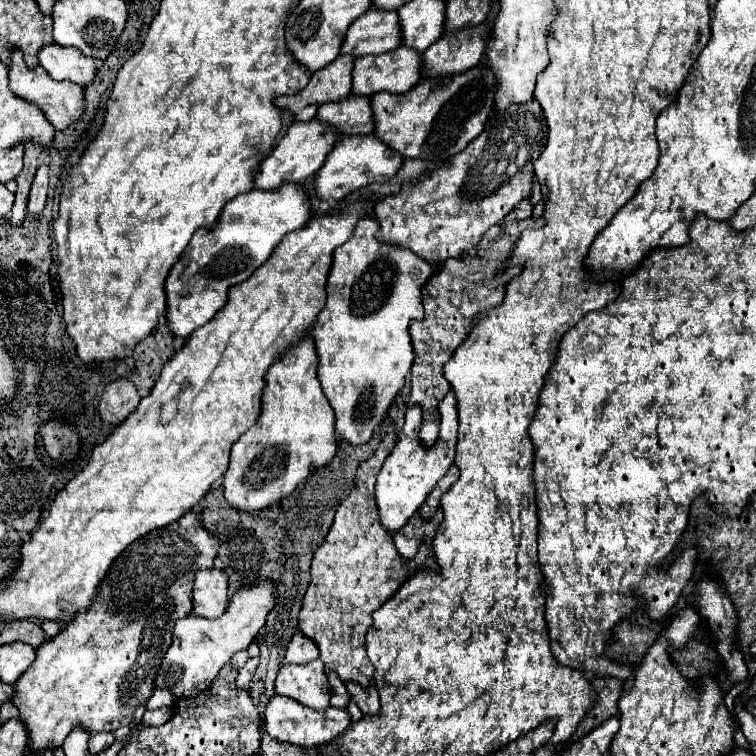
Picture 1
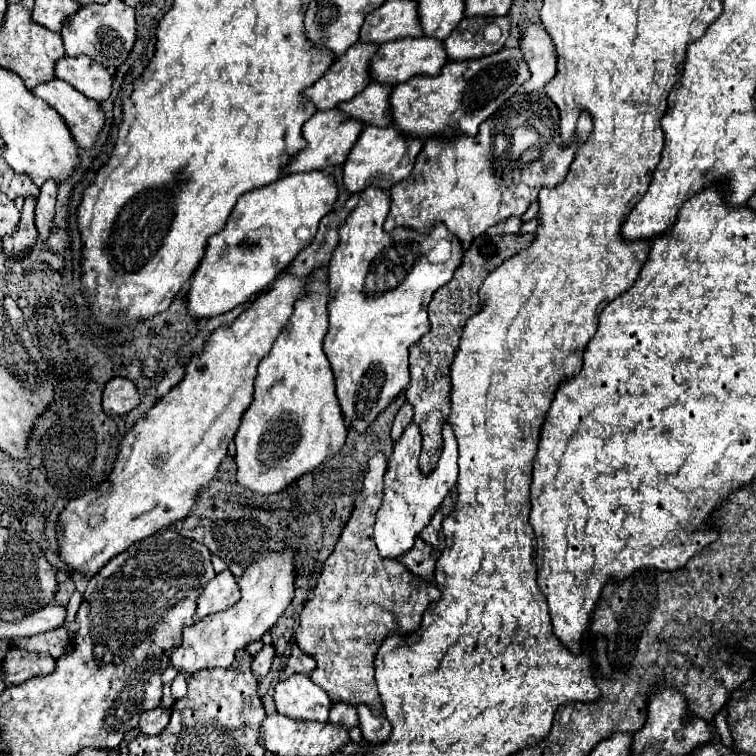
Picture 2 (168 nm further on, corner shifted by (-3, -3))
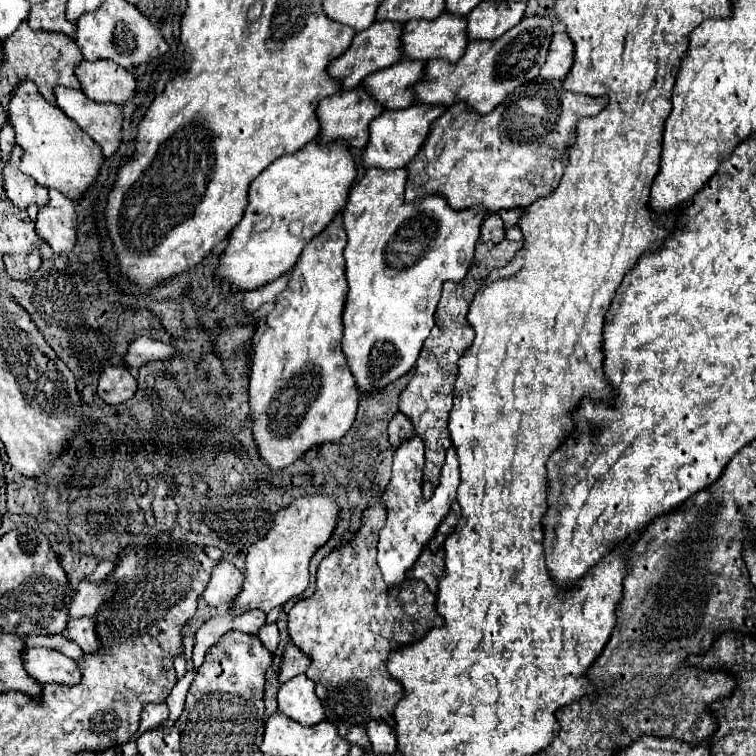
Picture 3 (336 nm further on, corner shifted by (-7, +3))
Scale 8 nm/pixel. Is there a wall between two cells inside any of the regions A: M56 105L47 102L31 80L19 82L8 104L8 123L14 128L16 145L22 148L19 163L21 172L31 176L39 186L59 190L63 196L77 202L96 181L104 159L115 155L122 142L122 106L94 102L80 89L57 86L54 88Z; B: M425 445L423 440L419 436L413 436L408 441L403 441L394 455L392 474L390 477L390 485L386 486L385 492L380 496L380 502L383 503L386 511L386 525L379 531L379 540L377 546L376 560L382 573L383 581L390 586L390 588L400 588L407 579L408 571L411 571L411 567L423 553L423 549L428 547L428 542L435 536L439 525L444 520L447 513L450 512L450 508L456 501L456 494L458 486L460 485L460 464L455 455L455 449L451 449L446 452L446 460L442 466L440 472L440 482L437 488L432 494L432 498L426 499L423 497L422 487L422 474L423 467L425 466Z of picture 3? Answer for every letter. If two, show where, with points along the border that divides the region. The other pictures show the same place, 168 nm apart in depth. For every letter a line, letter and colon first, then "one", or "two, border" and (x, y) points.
A: two, border (56, 106), (99, 146), (104, 158)
B: one

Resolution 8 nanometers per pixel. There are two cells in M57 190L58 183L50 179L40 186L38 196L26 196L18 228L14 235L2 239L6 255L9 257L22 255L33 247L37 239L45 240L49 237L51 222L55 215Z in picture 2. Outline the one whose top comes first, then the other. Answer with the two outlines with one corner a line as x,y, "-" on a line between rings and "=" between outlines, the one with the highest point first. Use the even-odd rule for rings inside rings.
46,180
40,186
39,194
36,196
34,208
34,224
38,232
38,239
45,240
51,231
51,222
55,215
55,201
57,197
58,183
=
26,196
24,203
14,235
5,236
2,239
3,251
9,257
22,255
23,252
32,248
38,239
38,232
34,224
36,197

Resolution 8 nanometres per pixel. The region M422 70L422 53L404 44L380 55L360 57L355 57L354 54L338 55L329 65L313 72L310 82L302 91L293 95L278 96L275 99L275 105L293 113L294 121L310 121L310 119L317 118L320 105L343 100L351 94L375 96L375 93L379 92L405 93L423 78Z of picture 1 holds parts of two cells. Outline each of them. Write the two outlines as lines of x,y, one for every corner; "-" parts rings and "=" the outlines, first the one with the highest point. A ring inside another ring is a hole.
400,44
396,49
381,53
380,55
363,55
355,57
353,66
352,94
375,96
375,93
405,93
415,87
423,78
423,55
408,47
=
354,54
338,55
329,65
313,72
302,91
278,96
275,105
293,113
294,121
317,118
320,105
343,100
352,94
354,60

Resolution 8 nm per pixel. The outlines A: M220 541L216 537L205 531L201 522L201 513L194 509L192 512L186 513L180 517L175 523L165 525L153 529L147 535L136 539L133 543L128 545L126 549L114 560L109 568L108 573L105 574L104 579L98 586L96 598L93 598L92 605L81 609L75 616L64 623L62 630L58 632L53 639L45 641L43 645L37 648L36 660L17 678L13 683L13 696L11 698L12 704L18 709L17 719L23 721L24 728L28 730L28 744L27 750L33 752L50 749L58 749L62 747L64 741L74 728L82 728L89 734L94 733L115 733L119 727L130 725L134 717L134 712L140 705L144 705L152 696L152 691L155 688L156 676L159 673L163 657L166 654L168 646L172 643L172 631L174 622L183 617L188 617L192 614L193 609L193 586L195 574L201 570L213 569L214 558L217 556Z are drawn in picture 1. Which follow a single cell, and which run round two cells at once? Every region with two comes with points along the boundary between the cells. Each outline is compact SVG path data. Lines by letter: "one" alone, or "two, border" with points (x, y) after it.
A: one

